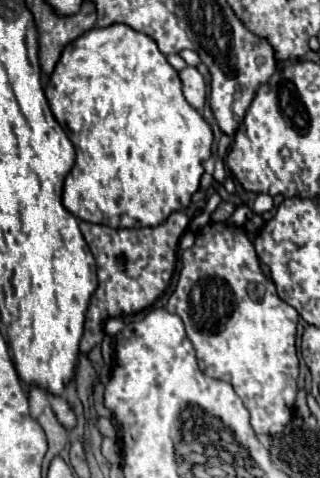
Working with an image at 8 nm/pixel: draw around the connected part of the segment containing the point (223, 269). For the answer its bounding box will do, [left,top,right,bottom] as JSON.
[167,222,299,434]

